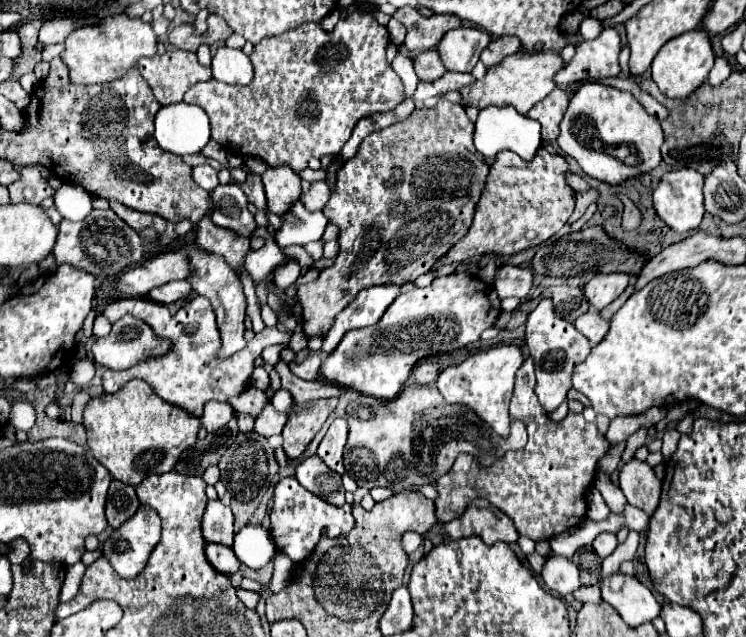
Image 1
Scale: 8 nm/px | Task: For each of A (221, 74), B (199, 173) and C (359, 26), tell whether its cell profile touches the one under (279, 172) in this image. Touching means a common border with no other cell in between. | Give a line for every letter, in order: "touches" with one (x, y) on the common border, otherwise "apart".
A: apart
B: apart
C: touches (286, 164)

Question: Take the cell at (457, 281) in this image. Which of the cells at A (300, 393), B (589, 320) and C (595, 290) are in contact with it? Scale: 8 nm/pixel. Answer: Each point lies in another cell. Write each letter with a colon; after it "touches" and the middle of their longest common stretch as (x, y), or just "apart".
A: touches (332, 382)
B: apart
C: apart

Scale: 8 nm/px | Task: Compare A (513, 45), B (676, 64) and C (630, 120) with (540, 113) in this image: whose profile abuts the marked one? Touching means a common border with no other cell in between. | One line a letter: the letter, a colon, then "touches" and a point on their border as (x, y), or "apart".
A: apart
B: apart
C: touches (562, 118)

